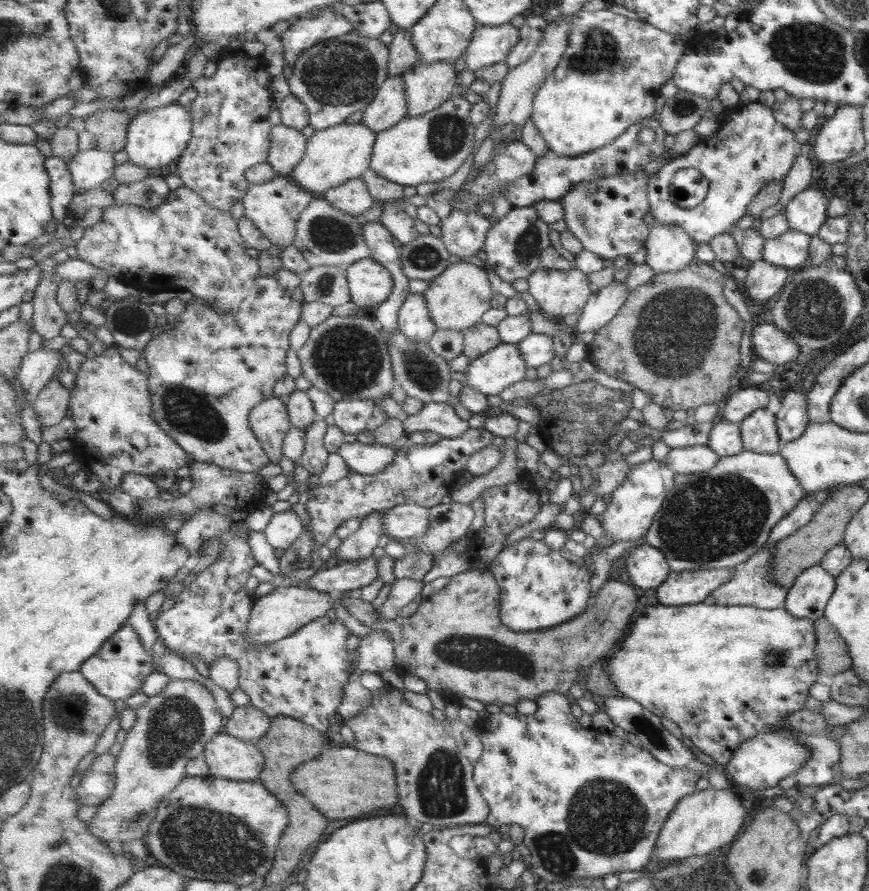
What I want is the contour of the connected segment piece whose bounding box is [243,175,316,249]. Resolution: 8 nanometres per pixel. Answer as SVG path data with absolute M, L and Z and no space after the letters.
M279 175L274 180L252 184L247 197L244 198L246 215L265 232L275 245L283 249L295 244L300 217L314 203L313 194L300 186L291 176Z

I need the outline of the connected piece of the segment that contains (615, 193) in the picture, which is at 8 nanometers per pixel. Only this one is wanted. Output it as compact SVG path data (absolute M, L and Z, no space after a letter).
M641 170L620 176L605 176L592 182L583 182L573 188L570 194L562 199L562 204L567 210L567 216L564 220L567 222L569 230L584 243L588 250L599 254L609 263L620 258L620 256L629 257L636 254L640 248L646 246L647 240L651 236L650 226L646 224L644 218L648 212L651 212L652 175L646 175L646 172Z

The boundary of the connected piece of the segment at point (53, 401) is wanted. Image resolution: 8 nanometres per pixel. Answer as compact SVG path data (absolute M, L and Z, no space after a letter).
M60 376L51 380L40 394L34 412L42 424L42 428L56 426L64 418L70 417L68 410L72 399L71 390L60 382Z

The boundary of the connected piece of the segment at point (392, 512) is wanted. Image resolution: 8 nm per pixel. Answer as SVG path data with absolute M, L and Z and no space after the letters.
M419 504L398 505L386 509L386 535L390 538L427 539L431 530L431 510Z

